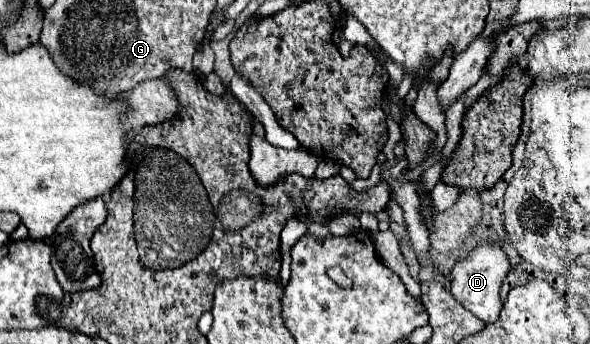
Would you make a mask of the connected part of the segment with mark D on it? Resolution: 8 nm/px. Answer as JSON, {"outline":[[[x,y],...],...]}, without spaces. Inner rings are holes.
{"outline":[[[484,243],[476,247],[476,251],[468,259],[456,263],[452,271],[452,295],[456,297],[458,303],[462,303],[468,311],[472,311],[478,319],[482,319],[484,323],[494,323],[494,319],[498,319],[500,309],[502,309],[498,289],[508,271],[510,271],[510,263],[508,263],[506,253],[498,245]]]}

